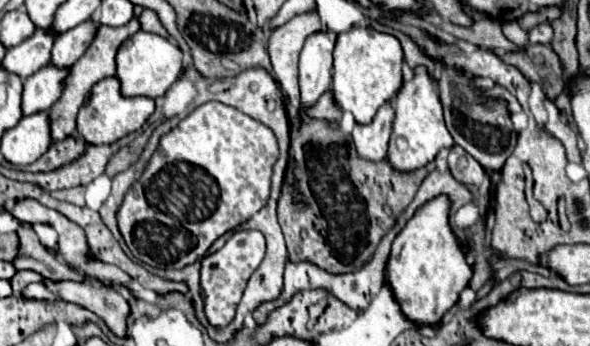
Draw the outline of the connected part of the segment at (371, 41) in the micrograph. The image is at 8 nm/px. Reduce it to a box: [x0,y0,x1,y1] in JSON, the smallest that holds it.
[333,29,403,125]

